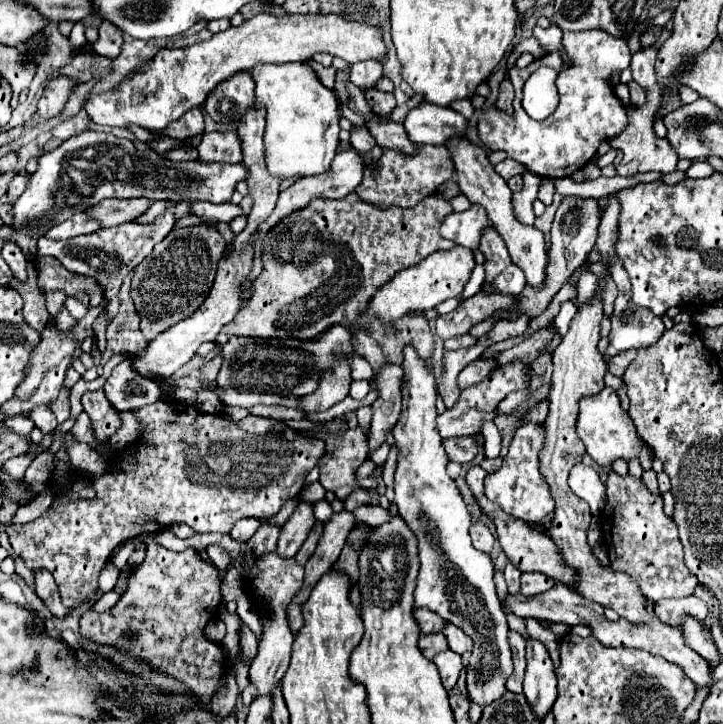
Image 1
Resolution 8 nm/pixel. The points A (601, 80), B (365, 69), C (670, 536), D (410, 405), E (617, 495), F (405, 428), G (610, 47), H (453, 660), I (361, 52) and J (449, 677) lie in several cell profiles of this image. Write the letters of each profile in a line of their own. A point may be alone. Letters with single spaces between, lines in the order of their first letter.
A G
B
C E
D F
H J
I

